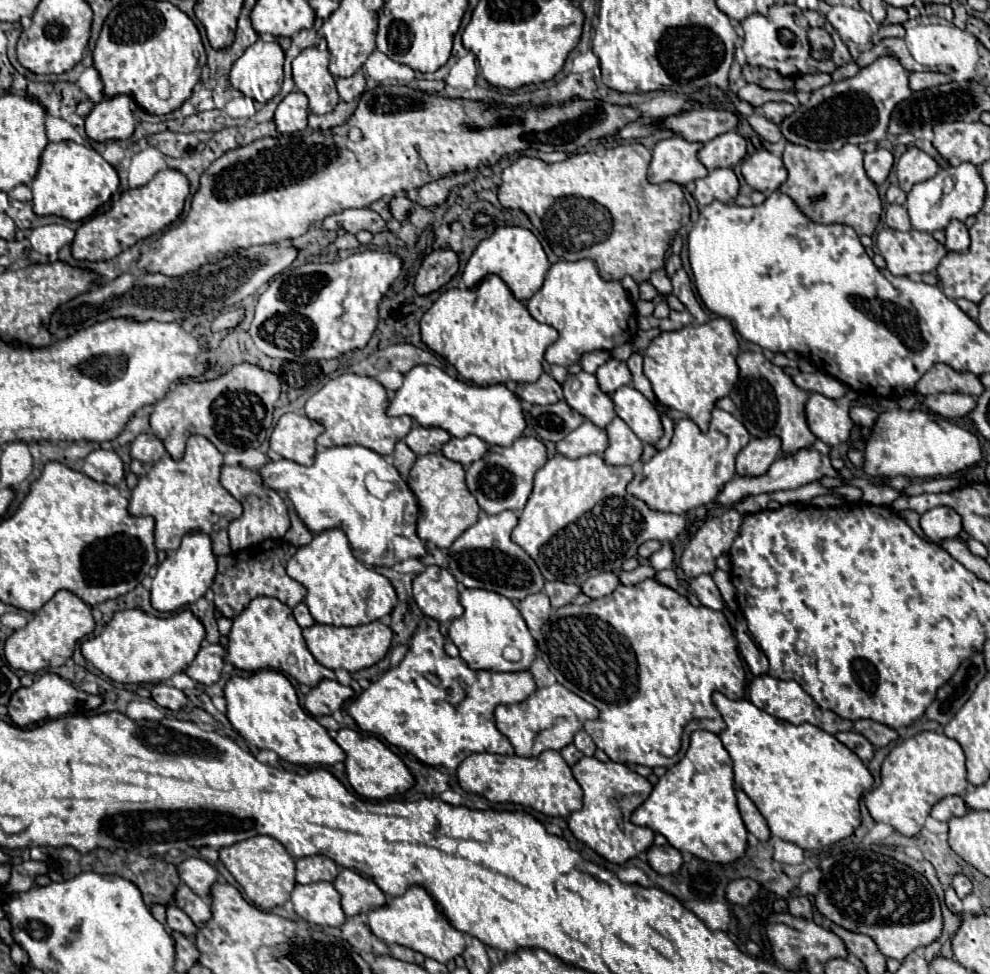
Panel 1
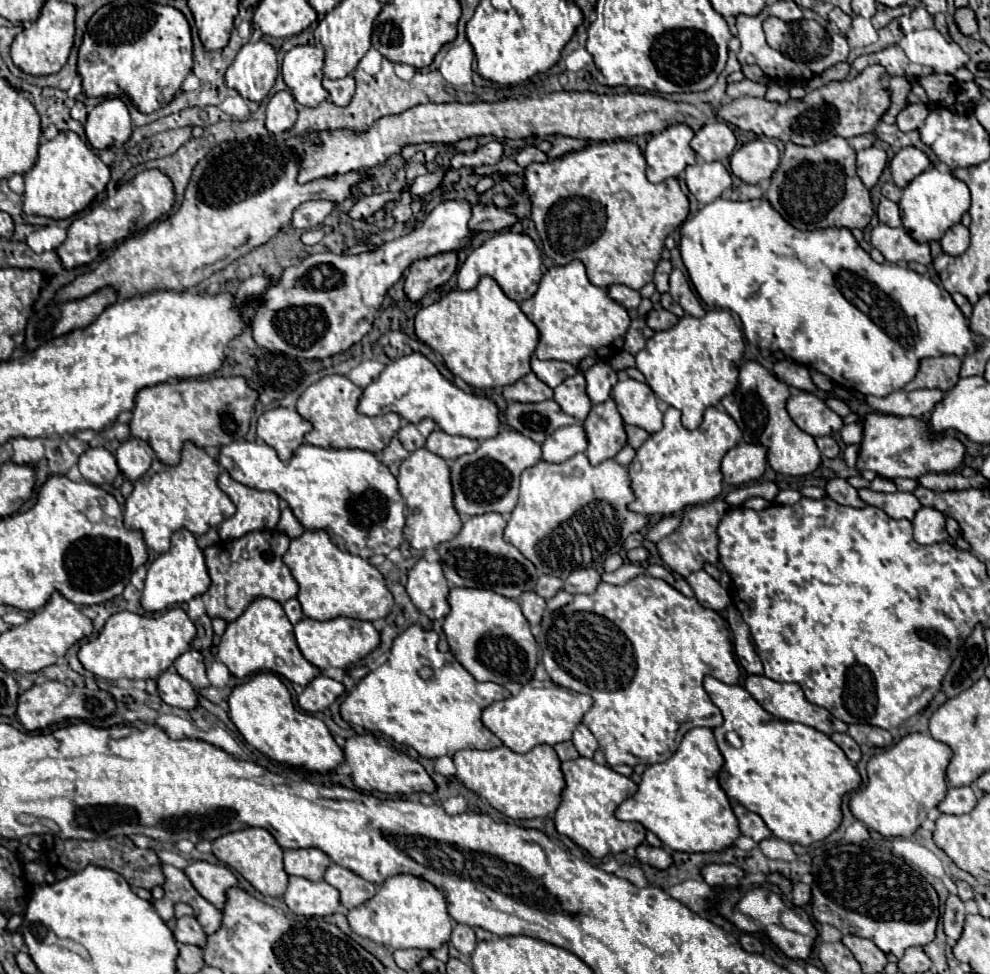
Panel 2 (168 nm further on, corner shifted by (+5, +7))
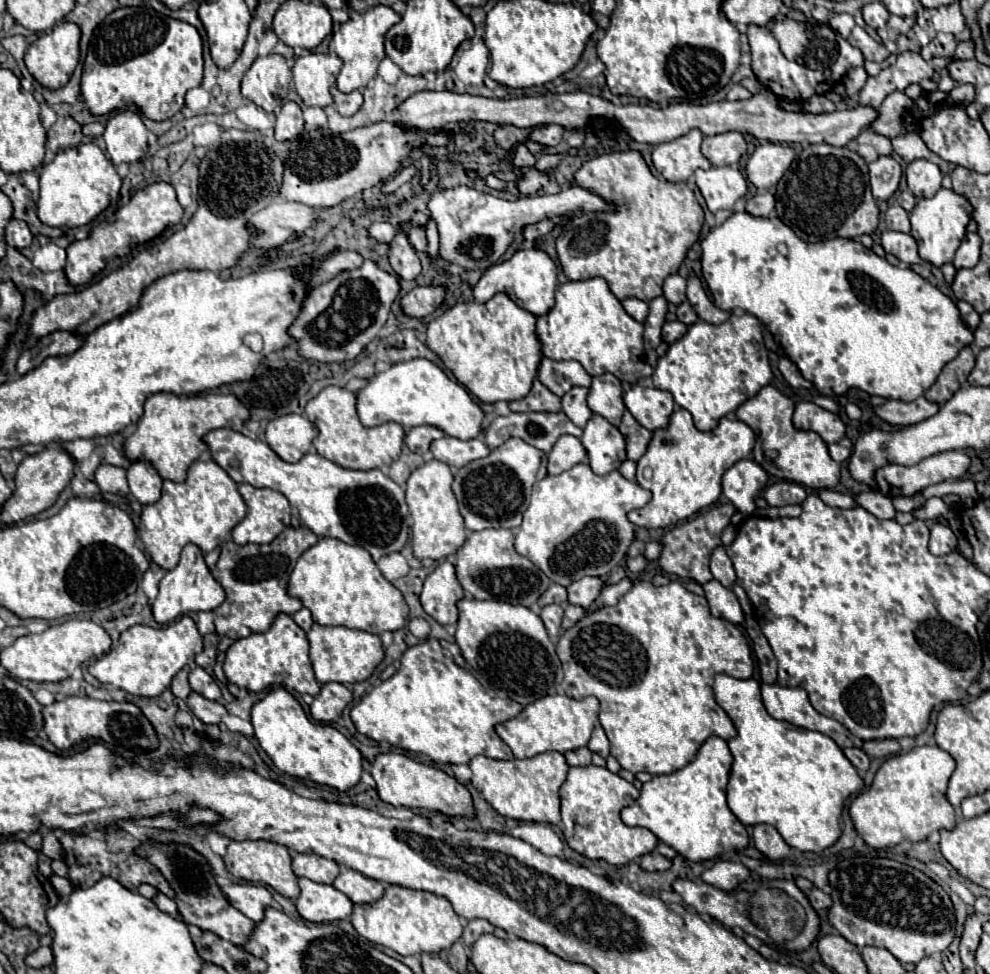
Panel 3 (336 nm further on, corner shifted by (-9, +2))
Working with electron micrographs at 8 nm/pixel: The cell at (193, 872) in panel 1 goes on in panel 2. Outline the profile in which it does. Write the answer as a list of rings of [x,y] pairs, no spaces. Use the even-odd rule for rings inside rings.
[[[194,861],[184,871],[190,877],[190,881],[196,887],[196,891],[206,901],[210,901],[212,905],[216,905],[220,909],[226,903],[226,891],[230,887],[238,885],[238,879],[234,877],[234,873],[224,865],[212,865],[212,863],[206,863],[206,861]]]

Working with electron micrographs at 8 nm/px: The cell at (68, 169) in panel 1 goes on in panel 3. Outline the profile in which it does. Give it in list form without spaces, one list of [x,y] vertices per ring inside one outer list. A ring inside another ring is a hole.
[[[92,142],[60,150],[52,162],[40,172],[40,198],[38,218],[48,226],[76,228],[92,222],[104,208],[119,198],[122,178],[116,174],[114,164]]]

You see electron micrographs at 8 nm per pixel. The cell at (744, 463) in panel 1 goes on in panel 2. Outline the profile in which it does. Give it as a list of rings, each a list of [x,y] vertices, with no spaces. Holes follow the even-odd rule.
[[[740,443],[734,449],[730,449],[720,463],[724,483],[734,487],[760,479],[764,467],[766,467],[766,449],[762,445],[748,445],[748,443]]]

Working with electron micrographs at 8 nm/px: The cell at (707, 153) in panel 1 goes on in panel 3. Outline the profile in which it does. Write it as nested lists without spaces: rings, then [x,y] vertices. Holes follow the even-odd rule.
[[[724,132],[716,136],[704,136],[702,154],[712,166],[736,166],[746,154],[746,140],[740,132]]]

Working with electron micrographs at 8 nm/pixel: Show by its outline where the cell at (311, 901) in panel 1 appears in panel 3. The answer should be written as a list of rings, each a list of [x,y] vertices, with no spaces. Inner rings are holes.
[[[300,878],[300,896],[296,902],[298,914],[308,922],[336,922],[350,918],[352,900],[330,884],[318,884]]]

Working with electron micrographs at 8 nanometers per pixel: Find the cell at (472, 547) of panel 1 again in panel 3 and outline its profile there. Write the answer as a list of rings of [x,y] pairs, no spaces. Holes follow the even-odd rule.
[[[508,528],[470,532],[464,546],[456,552],[456,576],[462,588],[476,600],[500,600],[520,606],[532,606],[550,586],[550,578],[514,550],[514,534]]]

